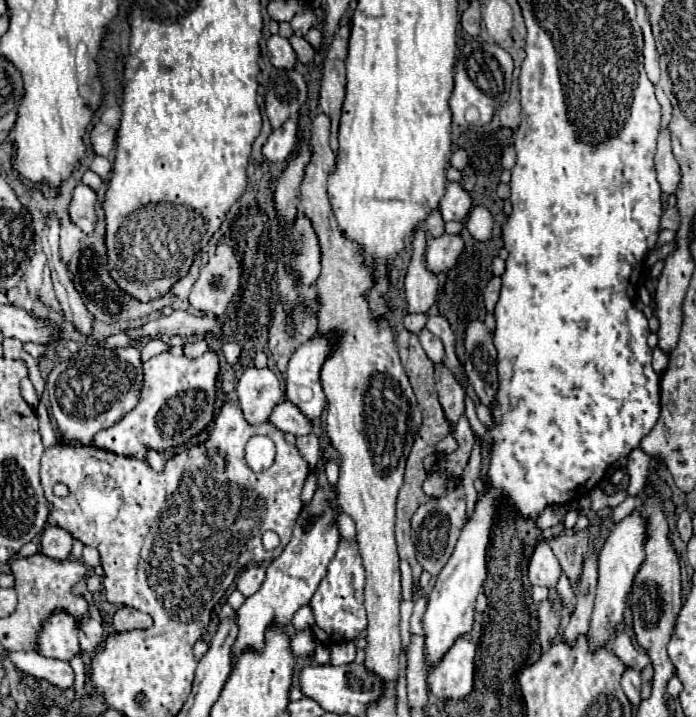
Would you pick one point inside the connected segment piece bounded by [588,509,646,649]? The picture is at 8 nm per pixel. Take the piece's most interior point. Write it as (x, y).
(622, 555)

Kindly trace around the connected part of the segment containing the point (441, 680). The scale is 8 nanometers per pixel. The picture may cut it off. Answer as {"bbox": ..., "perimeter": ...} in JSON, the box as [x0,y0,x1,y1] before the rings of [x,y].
{"bbox":[426,639,476,699],"perimeter":[[[466,639],[454,641],[454,645],[446,651],[446,657],[434,665],[434,669],[426,669],[426,683],[432,695],[440,699],[464,699],[470,695],[474,687],[474,655],[476,655],[476,645]]]}

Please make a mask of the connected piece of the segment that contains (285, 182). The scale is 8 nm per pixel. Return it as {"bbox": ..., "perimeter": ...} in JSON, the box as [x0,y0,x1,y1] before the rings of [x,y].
{"bbox":[274,149,310,221],"perimeter":[[[304,149],[302,153],[298,153],[298,157],[294,161],[288,163],[282,177],[278,179],[274,201],[276,201],[276,209],[280,211],[280,215],[286,221],[294,219],[298,213],[298,207],[296,207],[298,205],[298,185],[302,181],[304,167],[306,167],[308,159],[310,159],[310,151]]]}

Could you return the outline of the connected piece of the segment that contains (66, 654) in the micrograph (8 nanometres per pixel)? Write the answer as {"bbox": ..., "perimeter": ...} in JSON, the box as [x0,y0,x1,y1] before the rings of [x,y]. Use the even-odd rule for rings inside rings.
{"bbox":[38,611,78,661],"perimeter":[[[54,611],[38,637],[38,653],[60,661],[70,661],[78,647],[78,623],[64,611]]]}

